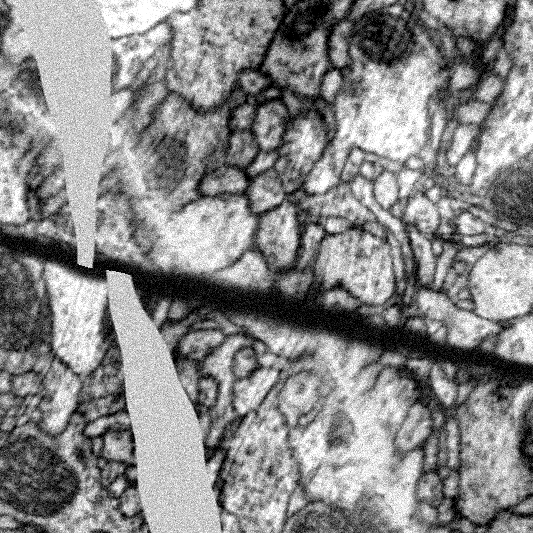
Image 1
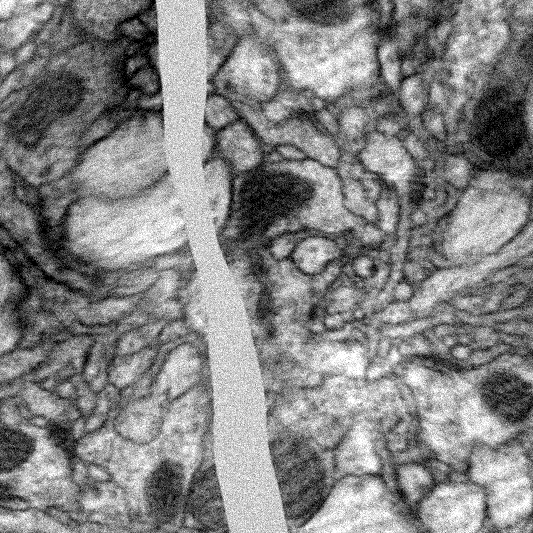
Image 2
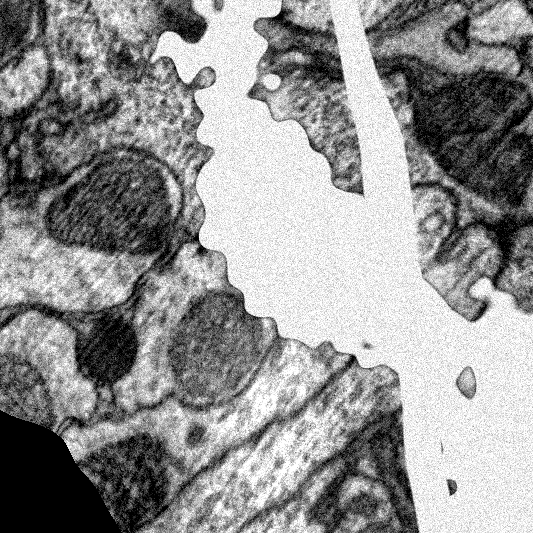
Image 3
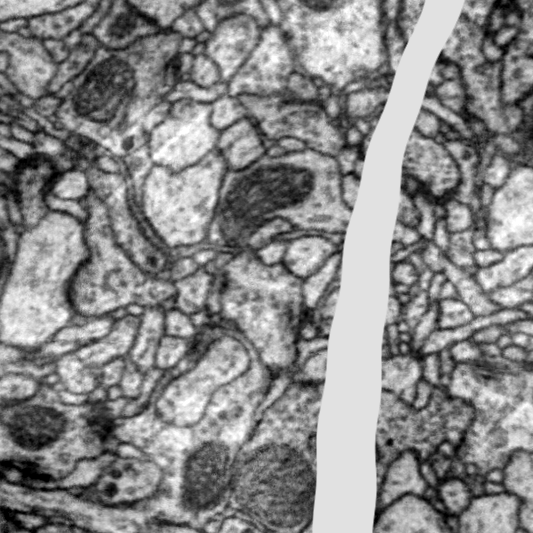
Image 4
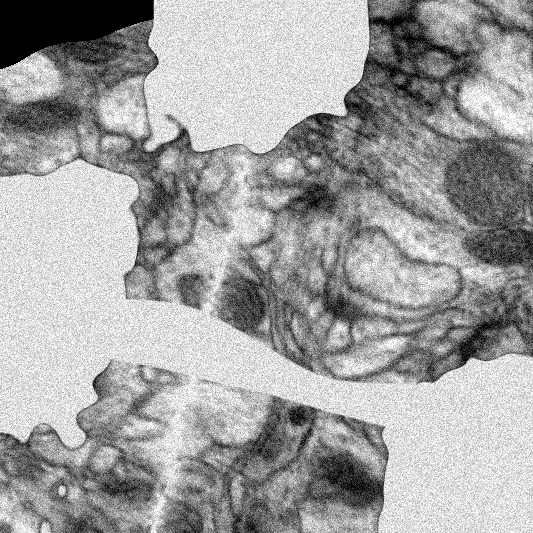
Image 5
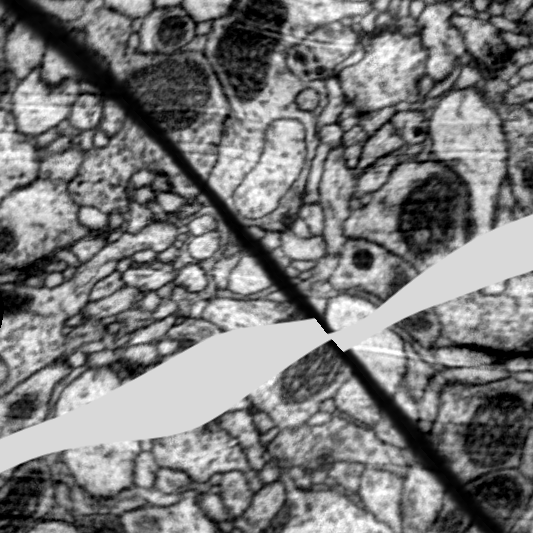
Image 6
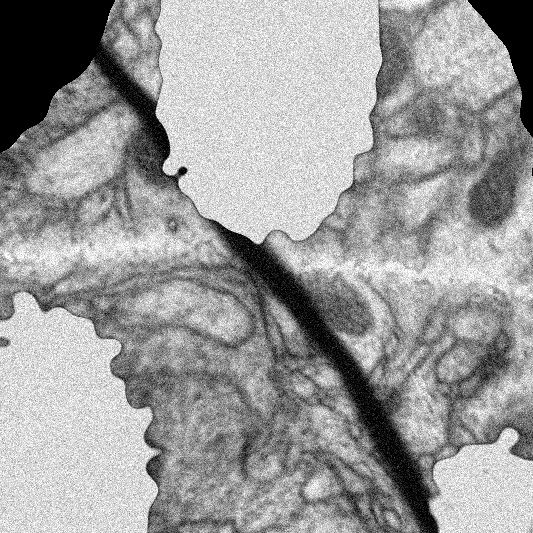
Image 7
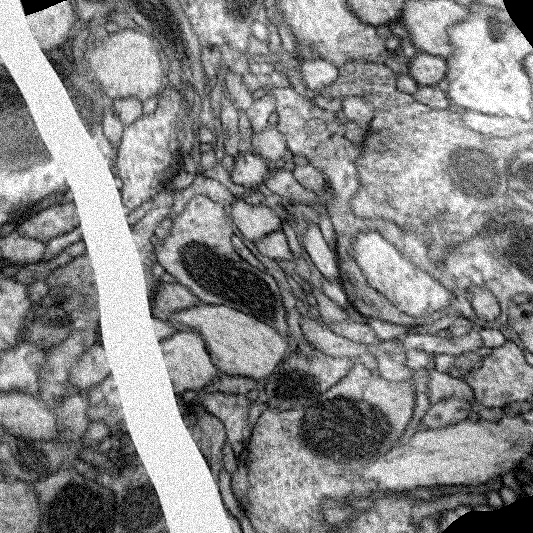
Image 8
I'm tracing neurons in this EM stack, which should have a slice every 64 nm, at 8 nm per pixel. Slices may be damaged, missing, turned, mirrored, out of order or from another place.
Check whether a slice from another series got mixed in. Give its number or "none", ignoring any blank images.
3

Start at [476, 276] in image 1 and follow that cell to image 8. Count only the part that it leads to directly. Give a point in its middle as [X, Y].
[127, 61]

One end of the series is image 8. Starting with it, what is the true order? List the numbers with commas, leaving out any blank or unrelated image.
8, 7, 6, 5, 4, 2, 1

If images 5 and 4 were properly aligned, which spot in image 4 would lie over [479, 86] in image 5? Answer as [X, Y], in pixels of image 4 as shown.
[424, 519]

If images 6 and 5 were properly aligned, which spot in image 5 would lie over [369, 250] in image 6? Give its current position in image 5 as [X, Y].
[305, 421]

